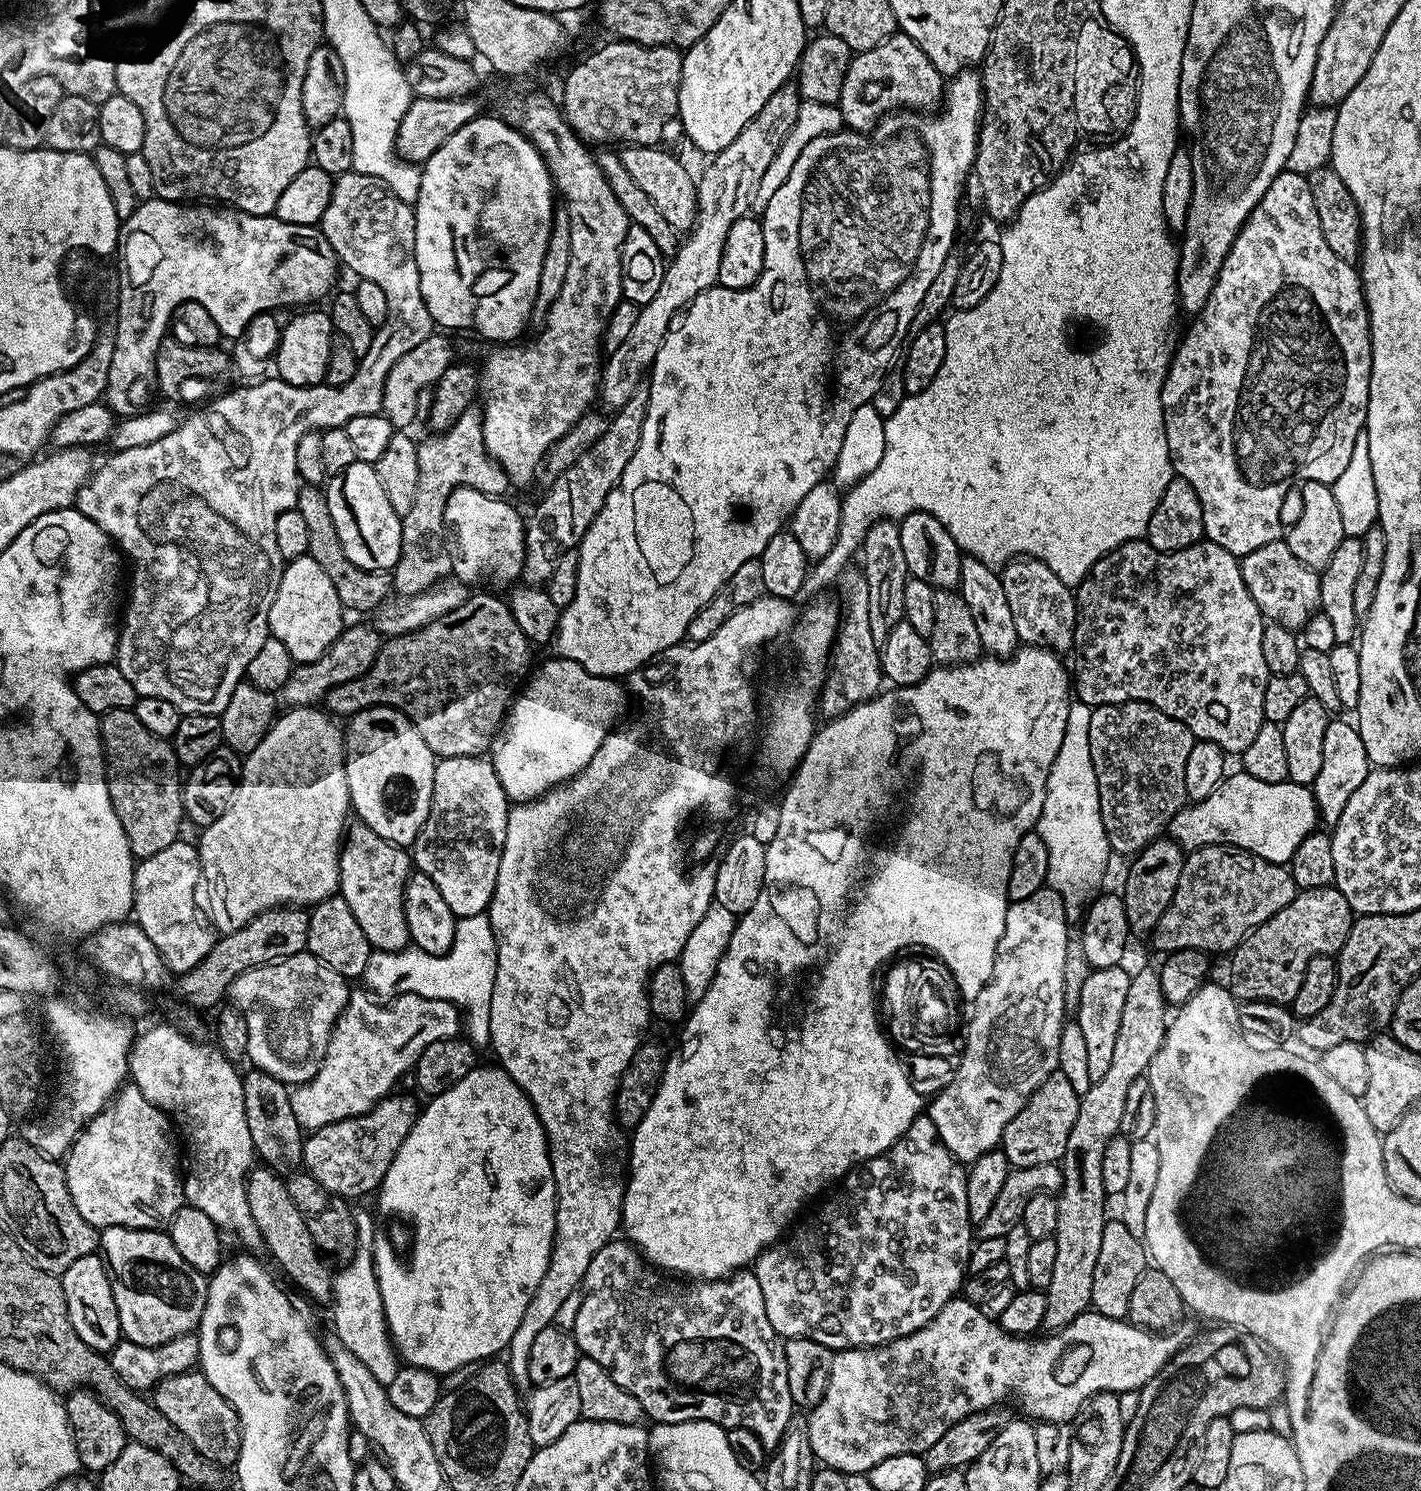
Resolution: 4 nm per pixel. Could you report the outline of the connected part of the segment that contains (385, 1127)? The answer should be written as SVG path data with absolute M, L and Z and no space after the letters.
M389 1094L378 1101L366 1114L334 1122L330 1126L309 1131L304 1138L303 1171L309 1172L330 1194L353 1198L375 1193L380 1187L394 1154L406 1142L406 1134L414 1126L418 1115L418 1104L412 1096Z

